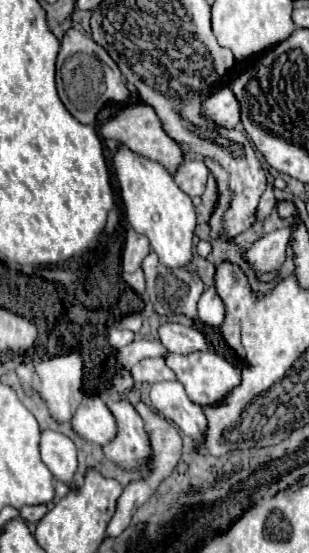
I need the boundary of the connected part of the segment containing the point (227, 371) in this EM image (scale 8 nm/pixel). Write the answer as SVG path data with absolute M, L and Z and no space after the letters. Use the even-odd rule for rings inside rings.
M212 350L190 352L188 356L176 354L176 352L166 352L164 360L166 360L166 366L170 366L176 372L176 378L184 384L190 400L200 404L200 406L216 404L218 400L224 398L228 388L234 388L236 384L240 384L240 370L234 368L230 362L226 362L222 356L218 356Z

